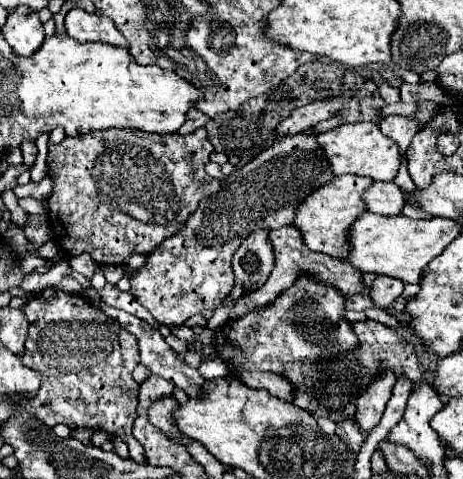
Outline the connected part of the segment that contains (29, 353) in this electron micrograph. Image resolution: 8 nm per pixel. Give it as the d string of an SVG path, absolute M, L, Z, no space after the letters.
M49 287L45 291L39 291L31 303L23 307L23 313L29 319L29 337L25 343L25 353L21 357L21 363L25 367L31 367L41 373L41 389L33 399L25 403L27 409L35 411L35 415L49 427L55 427L57 423L65 423L71 429L77 427L89 427L95 431L105 431L111 435L121 437L127 447L129 455L145 463L145 449L141 443L131 435L131 427L137 419L137 395L139 395L139 383L131 377L133 369L139 365L139 347L137 337L129 331L123 331L123 327L109 319L105 313L97 311L91 303L87 303L81 295L63 293L57 287Z

